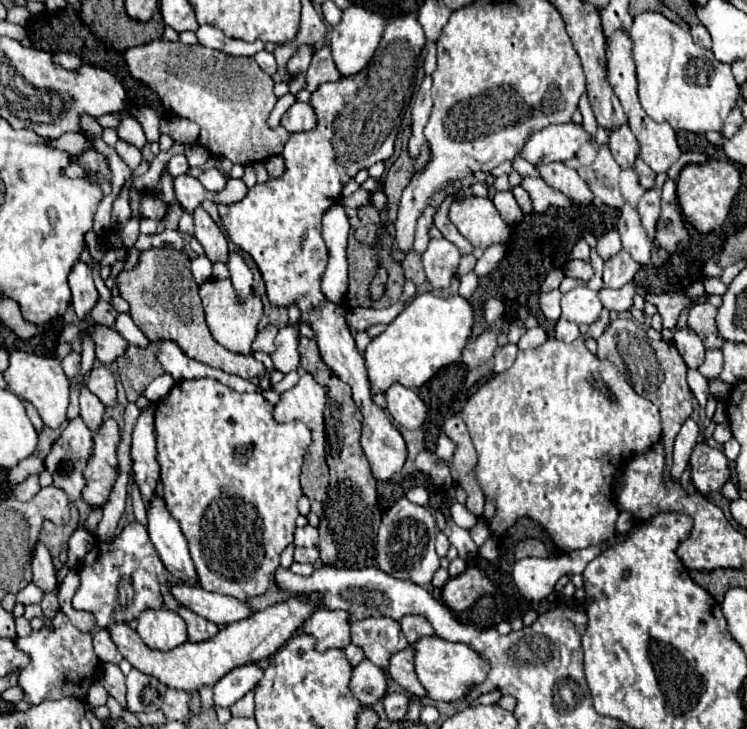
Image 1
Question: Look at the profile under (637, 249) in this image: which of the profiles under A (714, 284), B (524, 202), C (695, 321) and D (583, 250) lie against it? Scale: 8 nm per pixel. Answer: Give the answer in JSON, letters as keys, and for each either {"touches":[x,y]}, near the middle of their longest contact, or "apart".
{"A":"apart","B":"apart","C":"apart","D":"apart"}

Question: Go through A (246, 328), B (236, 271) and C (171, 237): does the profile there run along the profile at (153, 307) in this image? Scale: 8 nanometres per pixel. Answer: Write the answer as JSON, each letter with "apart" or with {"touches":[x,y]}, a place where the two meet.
{"A":{"touches":[210,331]},"B":"apart","C":{"touches":[162,246]}}

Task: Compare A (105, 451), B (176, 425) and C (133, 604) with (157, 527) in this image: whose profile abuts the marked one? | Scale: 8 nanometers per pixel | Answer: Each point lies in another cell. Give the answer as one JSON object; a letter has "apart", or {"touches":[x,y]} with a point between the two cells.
{"A":"apart","B":{"touches":[184,538]},"C":{"touches":[160,557]}}

